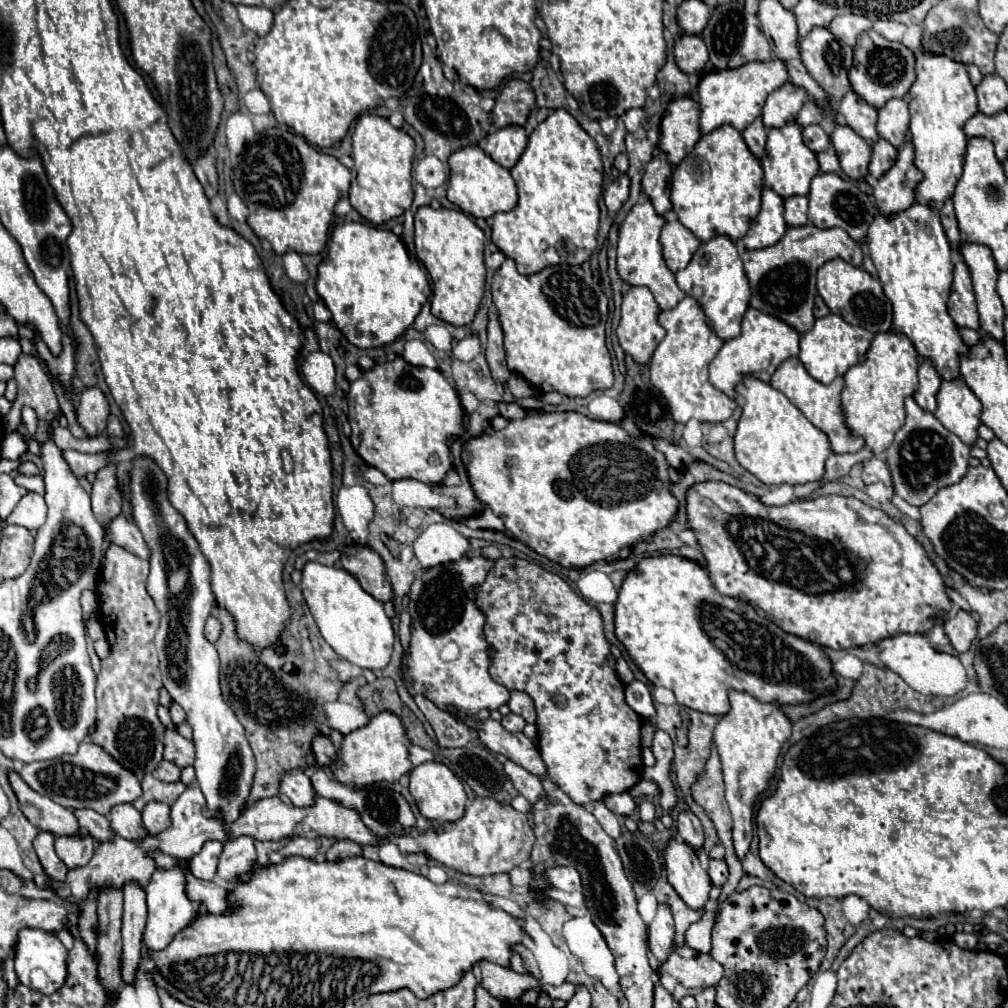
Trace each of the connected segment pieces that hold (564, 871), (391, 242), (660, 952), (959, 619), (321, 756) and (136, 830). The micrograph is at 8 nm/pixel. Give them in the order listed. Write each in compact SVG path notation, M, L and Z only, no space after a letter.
M556 866L552 870L548 870L548 882L558 888L558 890L566 890L566 892L580 892L582 890L582 878L580 872L572 866Z
M362 222L334 226L328 256L318 266L316 292L332 312L332 322L358 348L378 348L394 342L414 322L431 294L427 272L410 260L402 240Z
M658 904L658 912L648 926L648 946L654 956L654 962L664 962L670 948L674 946L674 924L668 904Z
M956 610L944 622L944 632L956 652L966 652L976 638L976 620L970 612Z
M318 734L318 736L312 740L312 752L314 752L314 756L316 756L316 762L318 762L322 768L328 768L328 766L338 758L336 746L332 744L330 736L324 736L324 734Z
M116 804L110 810L110 828L128 840L140 840L146 836L146 828L142 824L140 812L132 804Z

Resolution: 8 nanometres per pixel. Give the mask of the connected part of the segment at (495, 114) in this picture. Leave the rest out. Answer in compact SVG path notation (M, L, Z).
M508 80L506 86L502 88L500 96L496 98L494 110L490 112L492 124L496 128L504 128L504 126L510 126L510 124L524 126L534 104L536 104L534 90L528 82Z

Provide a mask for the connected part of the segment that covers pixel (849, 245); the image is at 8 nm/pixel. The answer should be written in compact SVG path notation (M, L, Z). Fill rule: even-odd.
M812 222L796 228L788 226L784 238L774 246L762 250L744 250L742 262L752 288L750 306L784 320L800 334L810 330L814 324L812 308L816 296L816 270L832 258L842 258L852 266L862 266L862 242L852 240L842 228L822 230L816 228Z

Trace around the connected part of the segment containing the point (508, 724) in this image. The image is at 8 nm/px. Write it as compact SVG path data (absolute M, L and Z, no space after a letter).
M508 714L508 716L504 716L502 718L502 726L508 730L508 732L522 732L522 728L526 726L526 722L520 718L520 716L516 716L516 714Z

